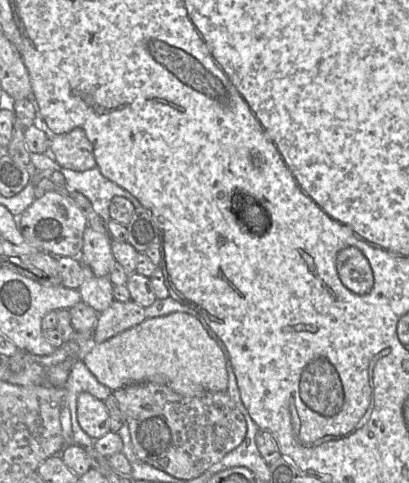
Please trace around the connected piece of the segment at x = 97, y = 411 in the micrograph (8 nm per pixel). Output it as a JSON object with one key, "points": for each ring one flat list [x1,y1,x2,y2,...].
{"points":[[89,393,77,399,77,420,81,429,90,437,99,439,110,430,110,414,105,403]]}

